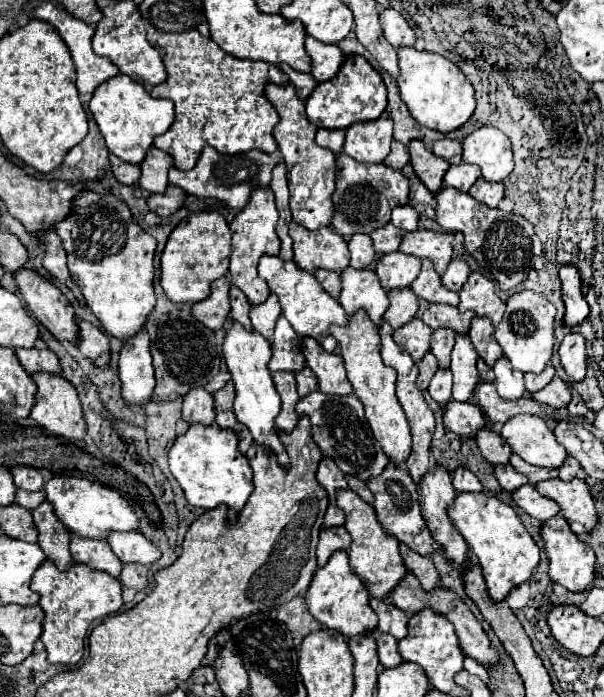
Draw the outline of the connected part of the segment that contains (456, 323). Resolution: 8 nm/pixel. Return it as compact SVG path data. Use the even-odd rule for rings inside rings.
M430 305L424 315L422 321L432 327L432 329L442 329L448 327L458 335L466 335L470 329L470 321L472 321L474 313L466 311L464 315L460 315L460 311L456 307L448 307L448 305Z

